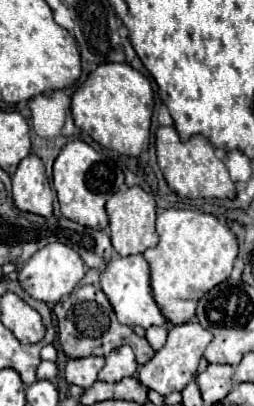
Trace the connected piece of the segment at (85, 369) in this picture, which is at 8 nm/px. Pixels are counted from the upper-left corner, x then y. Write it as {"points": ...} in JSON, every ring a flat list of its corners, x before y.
{"points":[[82,357,82,359,68,359,68,365,64,369,66,381,72,385,80,385,80,387,90,387,96,377,98,371,104,367,104,357]]}

